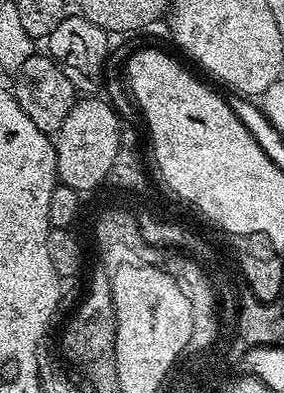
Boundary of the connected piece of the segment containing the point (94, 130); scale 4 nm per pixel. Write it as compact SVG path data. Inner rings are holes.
M83 97L69 109L69 117L61 121L61 129L54 132L58 182L74 191L86 193L108 182L110 167L117 156L121 122L119 115L103 99Z

